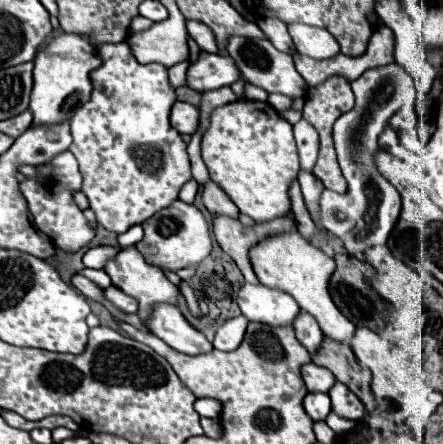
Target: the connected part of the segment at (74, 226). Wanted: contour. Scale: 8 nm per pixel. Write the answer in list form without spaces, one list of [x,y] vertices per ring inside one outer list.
[[[65,150],[61,154],[57,154],[53,160],[37,166],[37,176],[33,178],[25,178],[19,184],[19,192],[25,198],[29,212],[33,214],[35,226],[53,240],[53,244],[63,250],[63,252],[79,252],[81,248],[85,248],[95,232],[87,226],[83,212],[77,208],[73,194],[81,190],[81,172],[77,168],[77,160],[75,156]]]

